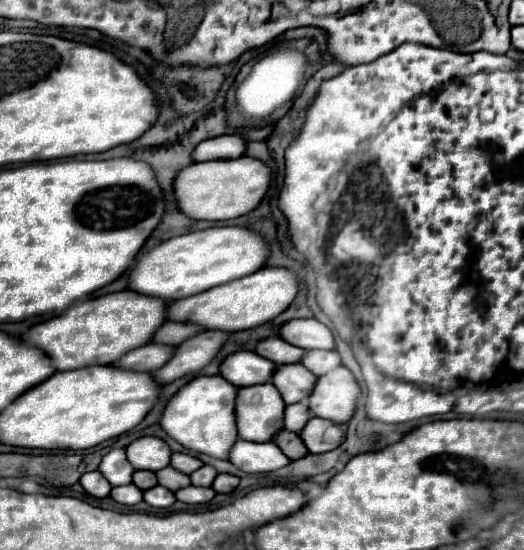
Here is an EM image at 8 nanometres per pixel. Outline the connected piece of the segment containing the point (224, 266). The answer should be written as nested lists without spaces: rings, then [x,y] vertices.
[[[211,227],[193,231],[163,241],[147,251],[131,271],[127,289],[141,295],[175,301],[255,273],[265,265],[267,257],[269,245],[255,231],[243,227]]]

